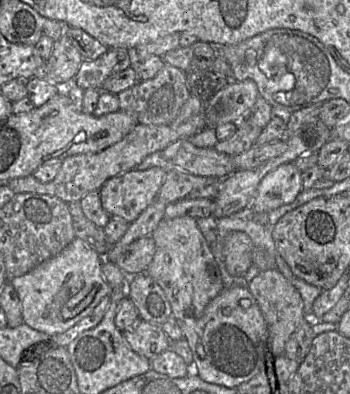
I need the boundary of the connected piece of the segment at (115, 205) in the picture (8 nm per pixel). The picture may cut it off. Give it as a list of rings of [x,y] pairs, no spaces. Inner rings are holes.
[[[132,169],[108,179],[99,189],[103,208],[111,217],[133,222],[158,195],[166,169]]]

